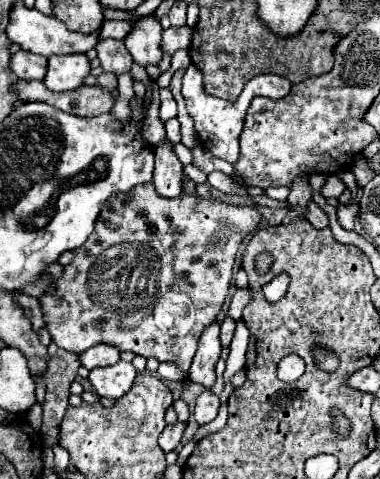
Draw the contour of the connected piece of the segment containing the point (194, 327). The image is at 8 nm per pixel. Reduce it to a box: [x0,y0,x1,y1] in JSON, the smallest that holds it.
[40,184,260,370]

